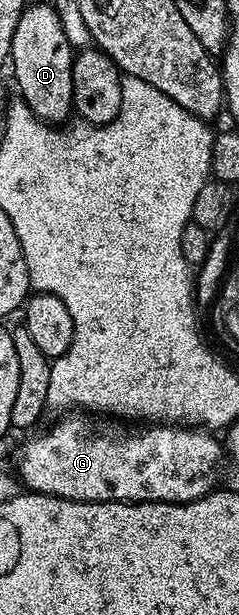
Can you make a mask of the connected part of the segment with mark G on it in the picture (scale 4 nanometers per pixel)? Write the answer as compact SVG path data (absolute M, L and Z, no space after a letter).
M84 414L60 418L63 420L49 431L24 445L17 475L30 492L80 503L190 503L218 486L217 470L221 463L223 467L223 447L217 444L213 436L216 434L184 425L145 425L142 431L128 431L125 427L100 427L81 415Z

